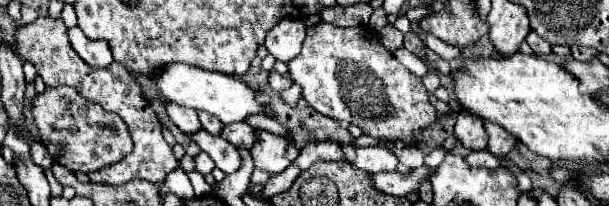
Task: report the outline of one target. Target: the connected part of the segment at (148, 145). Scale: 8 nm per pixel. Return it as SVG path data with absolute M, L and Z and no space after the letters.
M38 17L34 23L24 25L16 31L16 45L18 55L24 61L32 61L38 69L38 75L44 79L46 85L70 85L76 87L78 93L92 103L102 105L106 111L116 113L124 119L124 123L130 129L134 151L126 155L126 159L114 163L114 167L104 167L102 171L90 173L90 181L104 183L104 185L122 185L130 179L146 179L154 185L160 185L166 173L174 171L178 167L178 161L172 153L172 147L162 137L162 125L156 117L156 113L150 109L148 101L142 95L140 85L134 81L134 77L122 67L120 63L112 63L110 67L90 67L84 63L84 59L70 47L66 25L62 19L52 17Z

